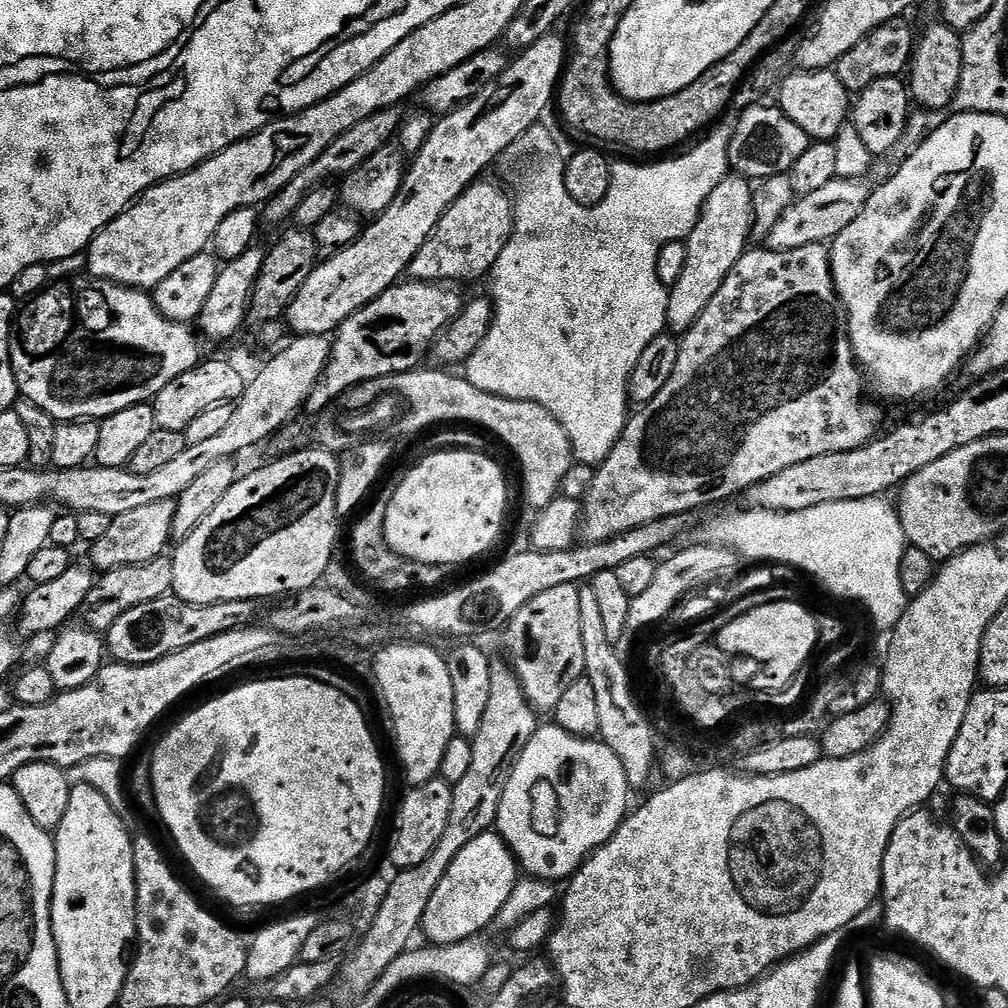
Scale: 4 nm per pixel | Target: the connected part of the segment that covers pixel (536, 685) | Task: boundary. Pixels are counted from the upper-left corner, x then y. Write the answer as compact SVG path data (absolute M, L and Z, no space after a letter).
M575 584L566 586L554 586L554 590L545 590L538 594L518 610L512 619L508 621L504 632L504 648L508 651L507 663L511 664L526 698L532 703L537 713L555 713L558 701L562 694L579 676L585 675L584 663L586 662L586 650L582 650L582 598L580 588Z

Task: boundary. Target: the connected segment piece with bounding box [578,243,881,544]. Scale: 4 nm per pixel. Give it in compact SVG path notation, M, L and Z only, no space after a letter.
M827 243L811 244L810 246L798 246L794 250L774 250L767 246L761 246L761 248L749 247L748 251L742 254L742 258L738 258L738 262L734 262L734 270L730 270L730 274L726 274L726 282L722 282L722 287L718 290L718 294L714 294L710 306L706 306L706 310L702 310L702 318L698 318L698 322L694 322L694 326L690 326L690 330L683 333L680 340L680 349L678 350L678 362L674 365L674 374L670 374L670 382L666 382L666 386L662 386L662 390L658 390L658 394L649 404L643 405L639 410L633 411L629 415L628 422L625 424L618 442L610 450L608 457L596 468L594 482L590 482L590 490L585 494L582 501L582 527L578 533L579 539L585 544L606 542L610 538L626 534L638 526L646 526L646 522L654 522L658 518L692 514L695 508L704 508L707 504L720 504L723 500L738 495L739 492L740 495L747 493L750 486L754 486L774 474L779 474L779 472L787 470L790 466L795 466L797 462L806 462L809 458L818 458L818 454L838 454L846 450L854 450L858 446L867 444L881 431L881 428L880 416L876 413L875 406L860 400L864 396L864 388L866 392L866 376L860 365L856 363L856 355L848 337L848 315L844 312L844 304L840 301L840 295L836 293L836 283L832 277L832 254L829 245Z

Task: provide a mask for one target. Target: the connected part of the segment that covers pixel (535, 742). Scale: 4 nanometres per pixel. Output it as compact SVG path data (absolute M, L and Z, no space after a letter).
M548 722L545 728L544 725L537 727L534 738L526 742L518 762L513 766L498 806L494 828L508 843L508 849L516 855L517 865L527 875L564 882L620 829L620 823L630 812L628 795L630 789L626 782L626 770L622 770L618 754L614 754L610 746L596 738L575 736L559 728L555 722Z

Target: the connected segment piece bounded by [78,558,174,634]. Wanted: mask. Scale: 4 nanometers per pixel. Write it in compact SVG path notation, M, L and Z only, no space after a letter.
M168 558L138 562L132 566L118 566L108 572L100 572L96 576L90 594L86 594L86 602L82 602L78 613L83 627L92 632L106 634L126 610L134 610L134 606L142 606L142 602L154 602L154 598L162 598L172 592L174 570Z

